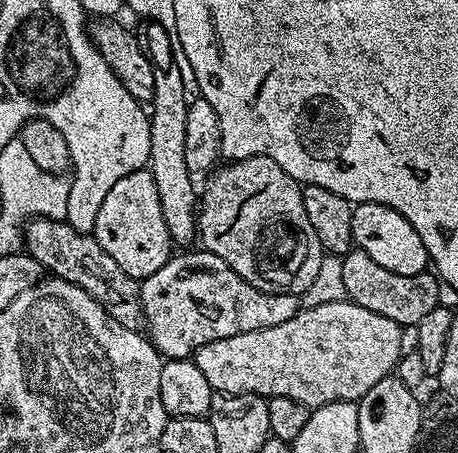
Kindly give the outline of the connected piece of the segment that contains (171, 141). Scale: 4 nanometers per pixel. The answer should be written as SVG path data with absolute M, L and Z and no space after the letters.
M140 19L138 21L137 35L139 45L143 53L149 58L153 66L153 98L149 102L149 170L153 174L153 182L157 182L157 198L161 198L161 214L165 214L165 226L169 230L172 241L179 246L187 246L190 240L194 241L197 236L197 188L193 174L189 166L185 164L185 118L187 117L188 104L184 99L184 87L181 83L181 73L177 70L177 64L173 58L173 46L170 34L165 27L155 21Z

